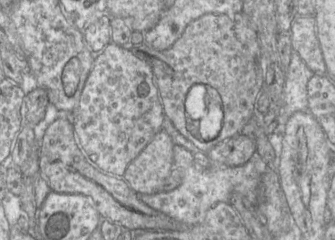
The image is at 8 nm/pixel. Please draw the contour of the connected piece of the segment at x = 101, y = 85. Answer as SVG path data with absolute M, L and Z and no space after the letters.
M113 42L108 43L102 51L93 53L93 66L84 84L79 104L71 113L71 123L78 145L87 160L104 173L123 177L129 163L163 129L164 111L152 68L146 61Z

